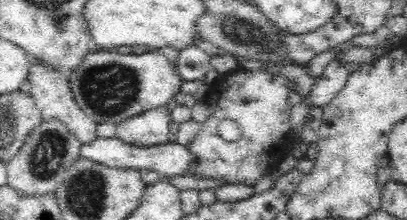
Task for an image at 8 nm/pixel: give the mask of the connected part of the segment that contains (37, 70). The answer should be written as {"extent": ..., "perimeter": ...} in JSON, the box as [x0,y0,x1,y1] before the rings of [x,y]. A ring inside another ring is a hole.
{"extent":[28,63,98,146],"perimeter":[[[35,63],[35,65],[31,64],[28,80],[32,86],[31,96],[35,100],[37,110],[41,113],[42,120],[57,119],[59,122],[63,122],[67,126],[67,130],[77,138],[81,146],[89,145],[93,143],[94,139],[98,138],[95,132],[97,123],[77,106],[67,76]]]}

